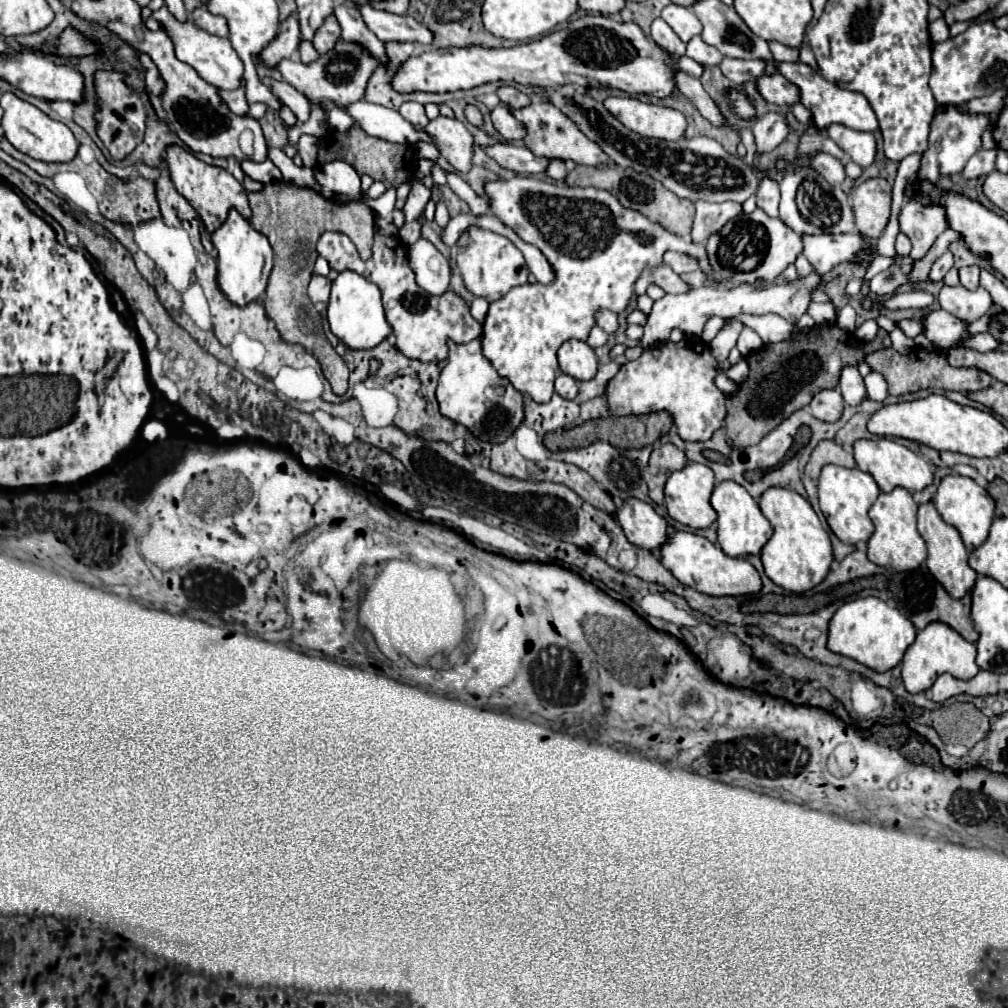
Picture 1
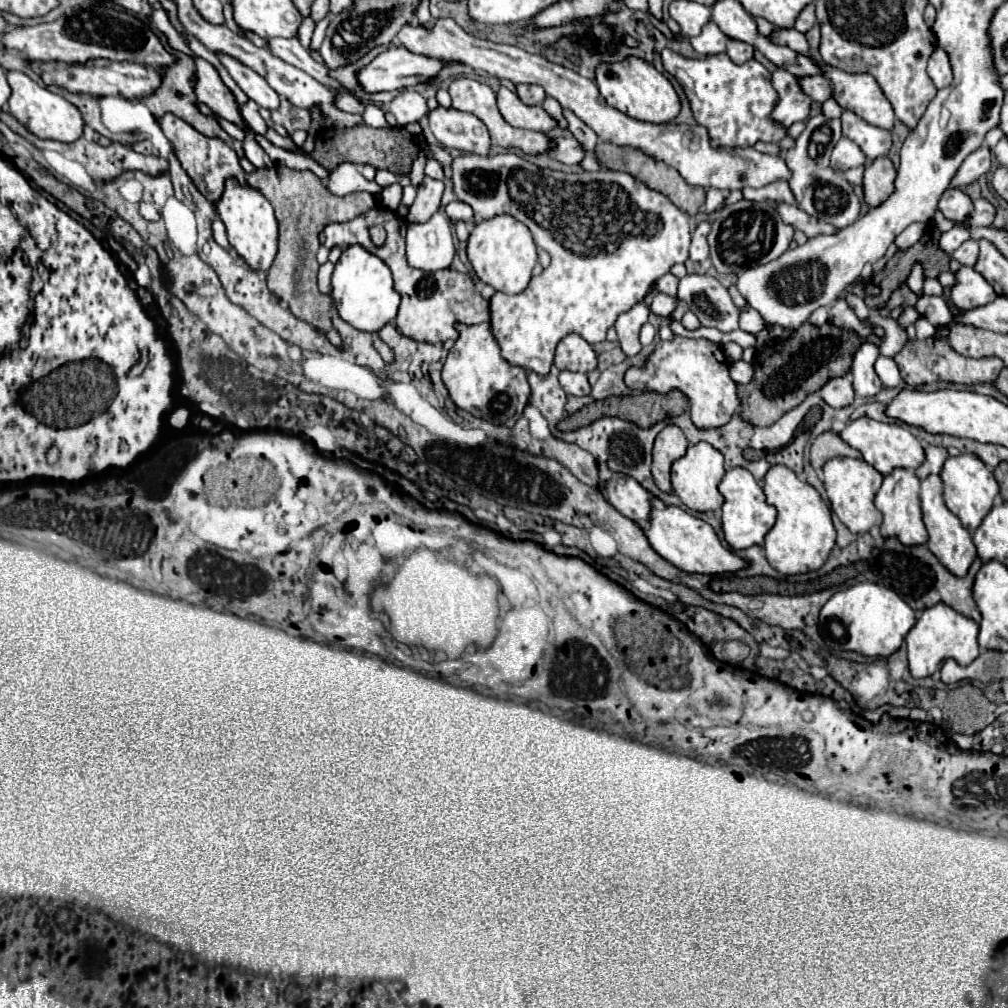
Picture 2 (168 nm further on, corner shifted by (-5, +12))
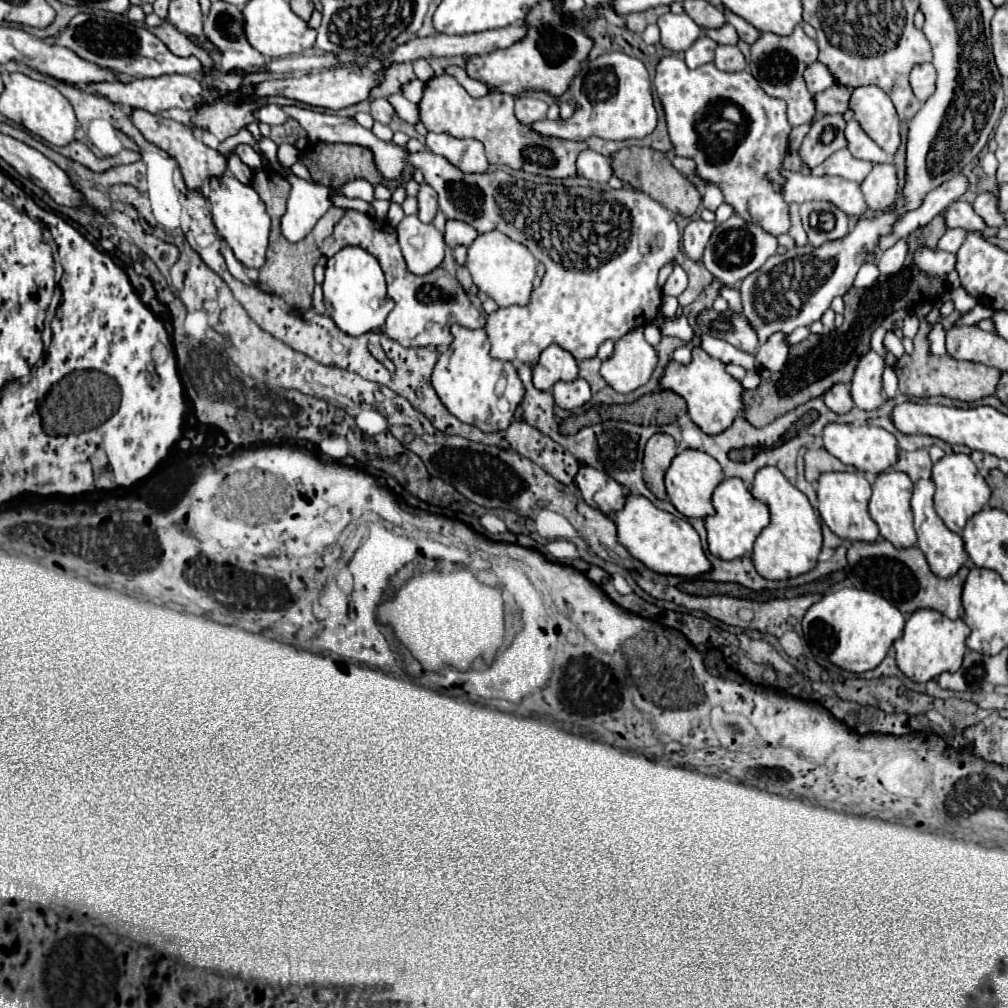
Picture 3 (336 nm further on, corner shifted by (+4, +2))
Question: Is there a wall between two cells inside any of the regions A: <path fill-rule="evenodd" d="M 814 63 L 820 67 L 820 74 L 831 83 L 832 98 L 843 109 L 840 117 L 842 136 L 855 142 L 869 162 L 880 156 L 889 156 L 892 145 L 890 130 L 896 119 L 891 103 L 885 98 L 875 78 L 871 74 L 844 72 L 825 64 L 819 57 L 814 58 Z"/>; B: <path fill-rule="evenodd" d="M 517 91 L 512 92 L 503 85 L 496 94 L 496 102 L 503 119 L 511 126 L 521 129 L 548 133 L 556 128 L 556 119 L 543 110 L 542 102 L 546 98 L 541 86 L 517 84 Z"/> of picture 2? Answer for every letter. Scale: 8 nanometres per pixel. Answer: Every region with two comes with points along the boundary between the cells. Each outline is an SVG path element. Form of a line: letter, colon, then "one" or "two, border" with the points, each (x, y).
A: two, border (843, 110), (851, 109), (868, 123), (889, 130)
B: two, border (516, 92), (516, 95), (525, 104), (541, 105)

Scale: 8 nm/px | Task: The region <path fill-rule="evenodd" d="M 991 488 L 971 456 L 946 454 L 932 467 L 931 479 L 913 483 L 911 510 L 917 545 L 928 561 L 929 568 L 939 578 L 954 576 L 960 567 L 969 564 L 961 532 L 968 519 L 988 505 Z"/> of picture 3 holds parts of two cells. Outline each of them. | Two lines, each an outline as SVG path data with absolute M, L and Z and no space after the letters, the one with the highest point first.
M956 453L946 454L933 464L931 479L935 485L934 510L947 528L955 534L961 534L968 519L984 509L990 500L991 488L984 474L979 471L971 456Z
M920 479L913 483L911 510L913 526L917 534L917 545L928 561L929 568L939 578L954 576L960 567L969 564L969 557L965 551L964 539L961 534L955 534L944 525L936 510L934 510L935 485L932 479Z

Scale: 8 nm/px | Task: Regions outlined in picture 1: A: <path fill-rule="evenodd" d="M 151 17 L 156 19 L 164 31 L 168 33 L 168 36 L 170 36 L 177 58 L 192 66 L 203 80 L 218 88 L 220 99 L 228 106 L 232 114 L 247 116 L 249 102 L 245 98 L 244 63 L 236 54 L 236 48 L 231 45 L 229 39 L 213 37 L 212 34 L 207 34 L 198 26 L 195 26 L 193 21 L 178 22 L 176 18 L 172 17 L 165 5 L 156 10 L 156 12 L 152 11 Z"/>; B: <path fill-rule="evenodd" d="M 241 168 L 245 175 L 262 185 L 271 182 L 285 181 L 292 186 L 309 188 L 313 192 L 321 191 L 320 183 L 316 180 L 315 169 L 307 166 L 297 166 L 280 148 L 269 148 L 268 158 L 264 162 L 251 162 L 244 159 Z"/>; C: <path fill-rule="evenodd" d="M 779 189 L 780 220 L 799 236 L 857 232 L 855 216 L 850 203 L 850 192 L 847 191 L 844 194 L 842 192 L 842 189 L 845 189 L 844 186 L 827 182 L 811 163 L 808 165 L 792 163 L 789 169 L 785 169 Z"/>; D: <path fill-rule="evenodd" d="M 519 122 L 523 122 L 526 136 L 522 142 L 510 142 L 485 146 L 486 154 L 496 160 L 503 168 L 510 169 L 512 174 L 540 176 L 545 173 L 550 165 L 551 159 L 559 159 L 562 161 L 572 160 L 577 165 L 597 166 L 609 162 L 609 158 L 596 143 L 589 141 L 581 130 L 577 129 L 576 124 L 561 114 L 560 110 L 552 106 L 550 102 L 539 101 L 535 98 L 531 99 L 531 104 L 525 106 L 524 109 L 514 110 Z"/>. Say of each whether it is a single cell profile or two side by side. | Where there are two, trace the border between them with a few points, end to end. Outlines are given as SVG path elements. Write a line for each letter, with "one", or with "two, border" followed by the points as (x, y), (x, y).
A: two, border (243, 81), (236, 89), (218, 89)
B: two, border (269, 157), (278, 168), (283, 180)
C: one
D: two, border (521, 143), (538, 154), (545, 154), (550, 159)

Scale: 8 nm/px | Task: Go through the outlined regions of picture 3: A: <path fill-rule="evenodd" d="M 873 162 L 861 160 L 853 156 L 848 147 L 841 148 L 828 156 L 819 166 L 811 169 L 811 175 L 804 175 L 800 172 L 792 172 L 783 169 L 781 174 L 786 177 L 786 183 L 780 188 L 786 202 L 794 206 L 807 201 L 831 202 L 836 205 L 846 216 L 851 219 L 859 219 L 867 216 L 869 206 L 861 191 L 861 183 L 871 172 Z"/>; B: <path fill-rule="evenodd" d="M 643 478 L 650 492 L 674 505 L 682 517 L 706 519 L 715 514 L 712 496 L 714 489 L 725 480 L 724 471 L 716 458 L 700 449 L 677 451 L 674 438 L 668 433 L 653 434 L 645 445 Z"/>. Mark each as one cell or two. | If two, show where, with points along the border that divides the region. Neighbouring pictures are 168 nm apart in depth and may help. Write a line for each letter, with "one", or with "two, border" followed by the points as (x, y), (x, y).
A: two, border (811, 175), (837, 175), (860, 183)
B: two, border (678, 452), (671, 460), (664, 475), (664, 489), (667, 498)

